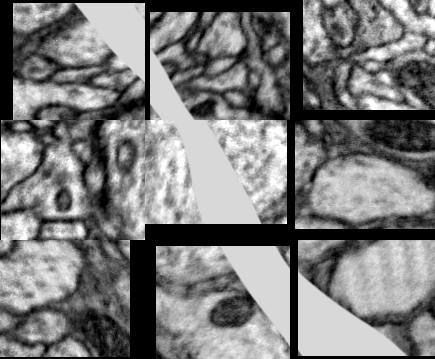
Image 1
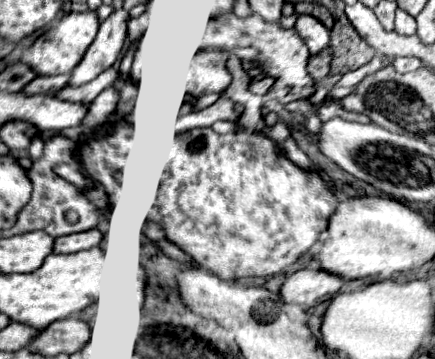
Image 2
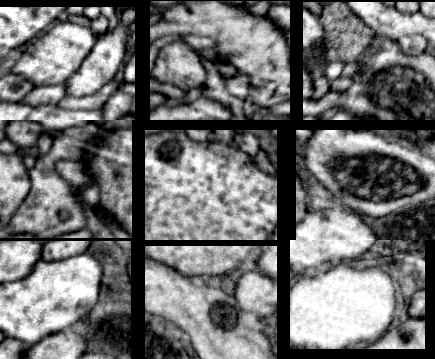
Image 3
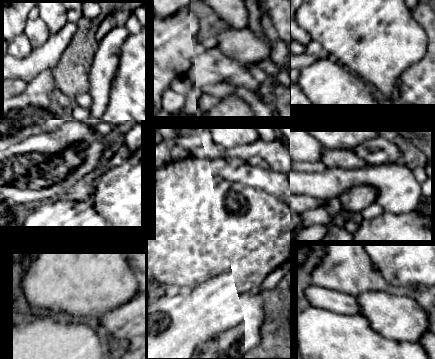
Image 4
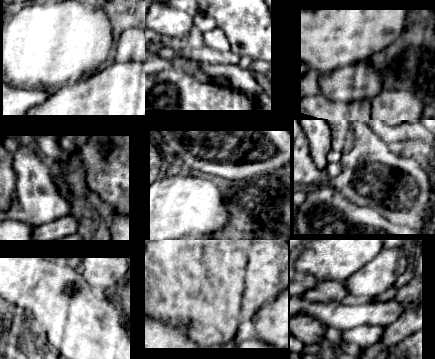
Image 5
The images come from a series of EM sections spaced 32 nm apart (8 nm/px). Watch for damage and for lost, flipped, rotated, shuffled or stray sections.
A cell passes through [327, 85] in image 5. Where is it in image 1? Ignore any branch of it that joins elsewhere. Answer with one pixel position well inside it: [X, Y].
[48, 327]

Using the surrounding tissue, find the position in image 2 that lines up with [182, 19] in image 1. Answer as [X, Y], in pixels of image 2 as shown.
[112, 42]

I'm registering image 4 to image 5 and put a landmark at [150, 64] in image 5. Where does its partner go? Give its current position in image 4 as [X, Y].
[244, 175]

